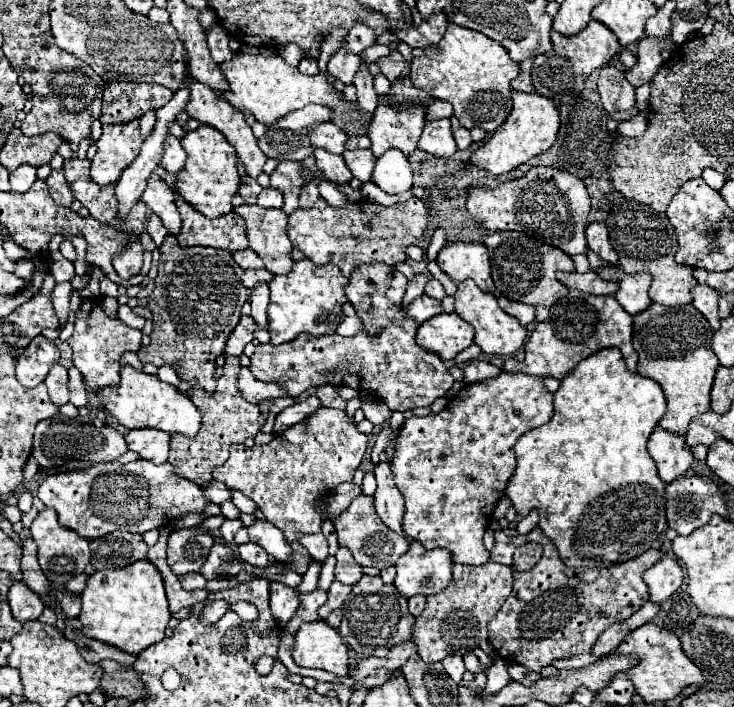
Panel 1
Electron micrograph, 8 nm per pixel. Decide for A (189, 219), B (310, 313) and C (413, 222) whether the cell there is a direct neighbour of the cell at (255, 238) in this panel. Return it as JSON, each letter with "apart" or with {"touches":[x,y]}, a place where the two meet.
{"A":{"touches":[244,226]},"B":{"touches":[286,273]},"C":{"touches":[287,233]}}

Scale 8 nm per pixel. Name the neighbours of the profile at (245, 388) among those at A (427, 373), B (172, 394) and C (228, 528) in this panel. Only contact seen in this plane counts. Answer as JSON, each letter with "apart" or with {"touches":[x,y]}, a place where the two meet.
{"A":{"touches":[267,381]},"B":"apart","C":"apart"}

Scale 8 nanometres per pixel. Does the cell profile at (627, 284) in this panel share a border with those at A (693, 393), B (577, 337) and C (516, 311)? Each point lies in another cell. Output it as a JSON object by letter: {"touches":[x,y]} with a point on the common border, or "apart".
{"A":{"touches":[643,309]},"B":{"touches":[622,306]},"C":"apart"}

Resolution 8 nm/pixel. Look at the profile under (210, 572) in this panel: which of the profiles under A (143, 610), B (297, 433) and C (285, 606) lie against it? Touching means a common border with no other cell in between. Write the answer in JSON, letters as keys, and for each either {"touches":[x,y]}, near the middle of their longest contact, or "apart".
{"A":"apart","B":"apart","C":"apart"}

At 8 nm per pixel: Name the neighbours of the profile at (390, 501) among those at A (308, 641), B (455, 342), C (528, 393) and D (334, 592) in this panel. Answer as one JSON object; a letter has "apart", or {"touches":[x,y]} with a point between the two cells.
{"A":"apart","B":"apart","C":{"touches":[401,496]},"D":"apart"}

